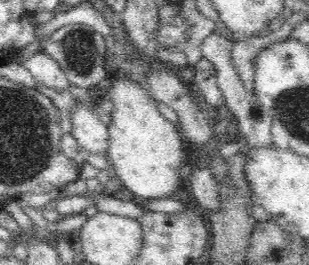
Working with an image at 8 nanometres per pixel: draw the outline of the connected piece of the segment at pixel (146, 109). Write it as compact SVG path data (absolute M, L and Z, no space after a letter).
M120 78L113 84L106 84L103 88L106 91L107 98L113 103L113 110L110 112L111 121L108 123L108 145L107 156L111 159L110 171L119 177L119 181L134 193L136 199L163 199L169 198L172 193L177 193L177 188L184 185L181 177L185 177L187 166L187 143L184 136L169 120L167 120L161 111L157 108L157 102L153 99L150 92L141 82L134 82L129 78Z

